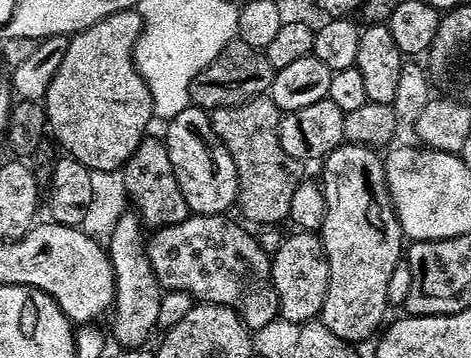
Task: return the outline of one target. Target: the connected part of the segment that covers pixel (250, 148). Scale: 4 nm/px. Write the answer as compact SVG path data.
M268 96L253 98L239 106L220 108L209 111L210 123L216 132L216 136L228 148L232 156L232 164L236 164L236 176L238 177L238 201L237 209L242 209L242 214L250 222L286 222L290 217L292 208L292 196L296 188L304 181L303 163L297 162L284 148L280 148L280 136L278 135L278 119L280 111Z

